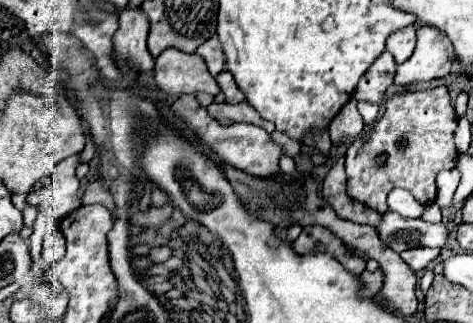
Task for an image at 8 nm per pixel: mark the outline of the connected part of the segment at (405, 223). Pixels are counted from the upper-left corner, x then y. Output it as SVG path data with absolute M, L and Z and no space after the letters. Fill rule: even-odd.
M387 211L377 225L379 239L401 253L411 247L443 247L447 239L447 227L443 223L425 223L423 219L403 219L393 211Z

